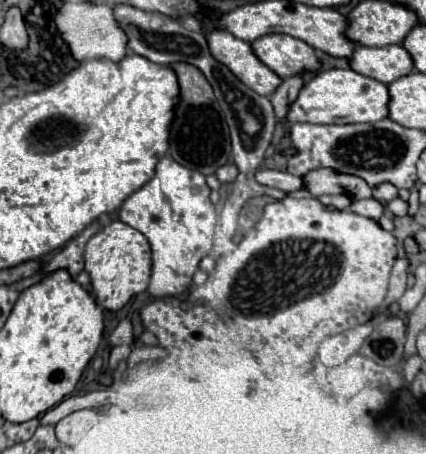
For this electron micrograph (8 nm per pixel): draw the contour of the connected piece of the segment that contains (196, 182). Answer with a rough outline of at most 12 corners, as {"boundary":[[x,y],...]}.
{"boundary":[[163,157],[119,219],[153,251],[149,295],[191,287],[213,247],[205,175]]}

